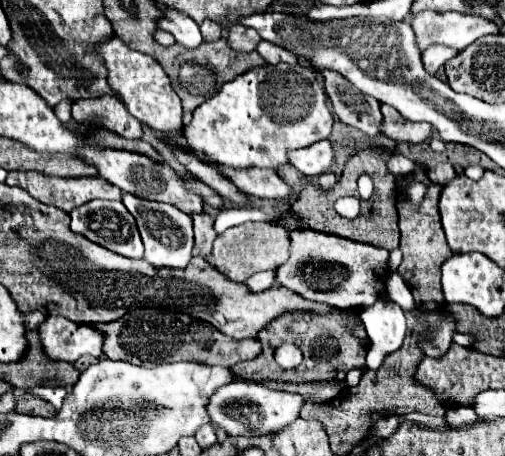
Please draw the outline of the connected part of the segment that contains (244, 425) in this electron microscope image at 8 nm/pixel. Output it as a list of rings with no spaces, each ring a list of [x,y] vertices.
[[[237,380],[213,392],[207,404],[207,412],[211,422],[221,426],[229,436],[261,436],[261,434],[275,434],[289,422],[297,420],[303,402],[305,398],[299,394],[277,392],[275,388],[269,388],[265,384]]]

